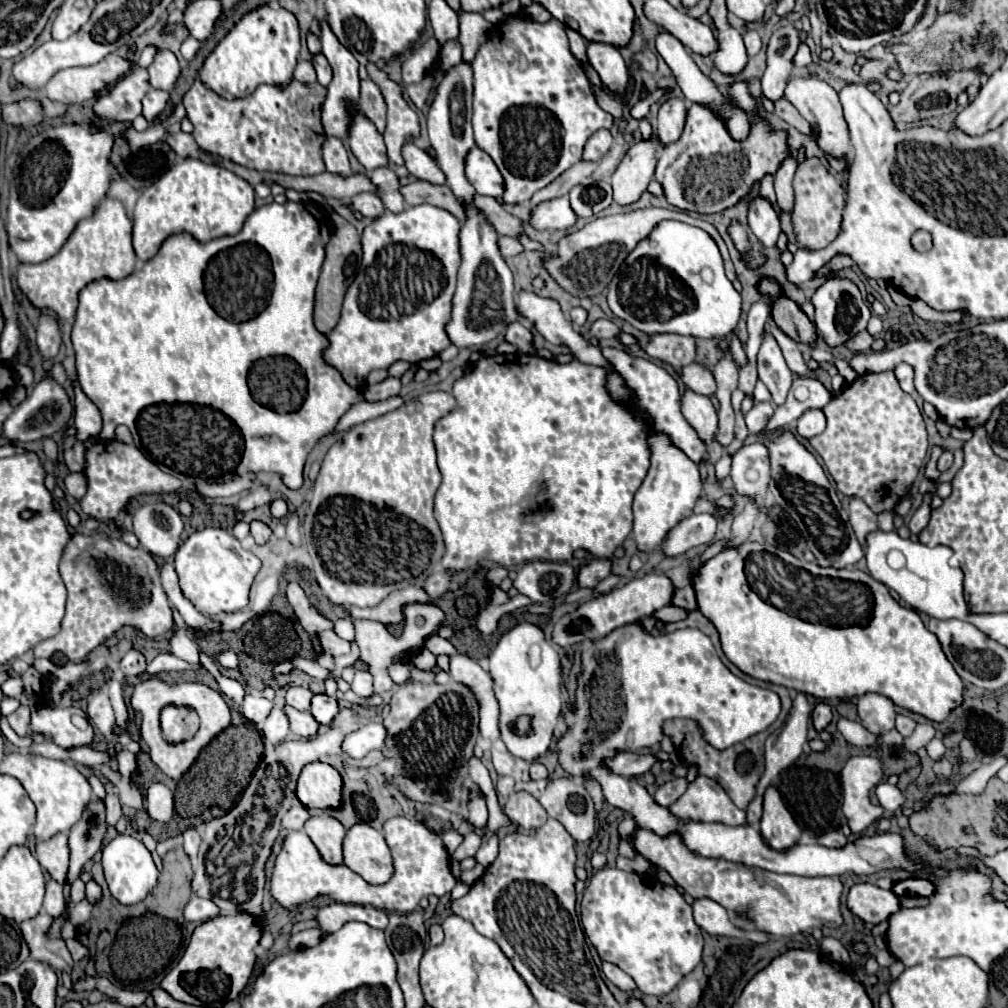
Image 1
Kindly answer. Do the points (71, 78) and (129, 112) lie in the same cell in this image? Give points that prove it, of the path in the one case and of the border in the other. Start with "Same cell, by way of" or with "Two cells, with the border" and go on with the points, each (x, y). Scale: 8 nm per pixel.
Two cells, with the border (93, 101), (99, 95), (105, 93), (107, 89), (115, 86), (124, 76), (133, 72), (137, 67)

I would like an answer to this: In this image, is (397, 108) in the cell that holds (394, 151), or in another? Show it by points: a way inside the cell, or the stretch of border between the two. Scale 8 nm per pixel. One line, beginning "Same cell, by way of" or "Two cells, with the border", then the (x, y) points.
Same cell, by way of (397, 130)

